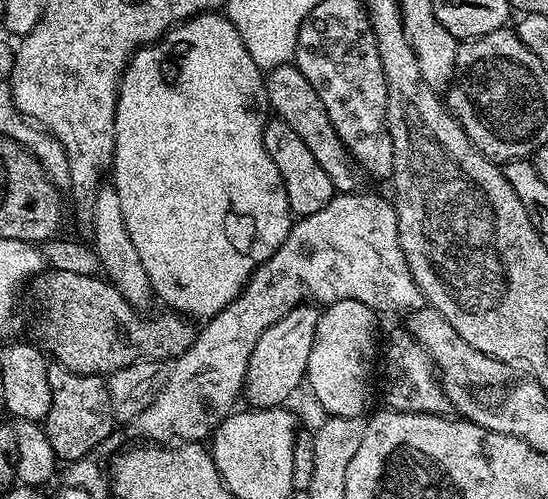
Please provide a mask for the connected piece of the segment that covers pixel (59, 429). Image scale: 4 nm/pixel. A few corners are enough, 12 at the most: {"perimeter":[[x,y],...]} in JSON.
{"perimeter":[[48,364],[57,460],[87,459],[117,419],[102,375]]}

